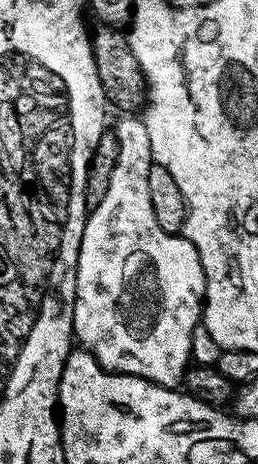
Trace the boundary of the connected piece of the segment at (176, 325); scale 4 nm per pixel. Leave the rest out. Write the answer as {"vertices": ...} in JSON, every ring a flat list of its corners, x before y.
{"vertices":[[134,113,123,114,121,118,122,120,116,125,113,124,112,127,118,142,118,156,116,157,116,169,112,169,112,177,108,181,108,193,104,193,104,201,100,201,100,205,96,205,87,214,84,233,80,241,80,257,76,273,76,301,74,302,74,333,77,342,96,357,96,361,105,371,113,371,116,375,135,375,161,387,177,388,185,380,186,369,192,363,190,358,192,333,202,323,206,278,204,269,200,265,200,253,196,245,192,245,192,241,188,241,181,233,176,235,164,233,164,229,160,229,160,224,156,221,156,213,152,213,152,201,148,194,148,173,150,168,155,166,155,162,152,157,152,141,148,141,148,129,145,122]]}

